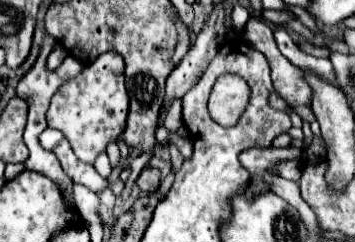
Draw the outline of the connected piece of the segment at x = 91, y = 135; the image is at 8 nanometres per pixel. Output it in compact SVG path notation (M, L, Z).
M115 51L103 53L93 63L85 65L77 77L63 83L63 87L59 87L51 99L47 123L49 127L63 131L67 141L73 143L73 151L81 161L93 163L95 157L105 151L107 143L117 139L125 129L129 95L125 89L123 67L123 57L119 57Z

